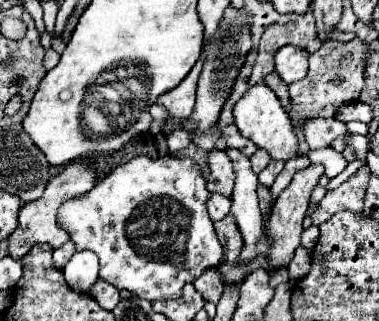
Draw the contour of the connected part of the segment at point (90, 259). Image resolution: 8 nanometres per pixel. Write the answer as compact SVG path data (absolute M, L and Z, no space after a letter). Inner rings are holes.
M80 251L72 255L62 273L70 289L78 293L90 293L90 287L94 287L94 283L100 279L98 271L98 257L90 251Z

